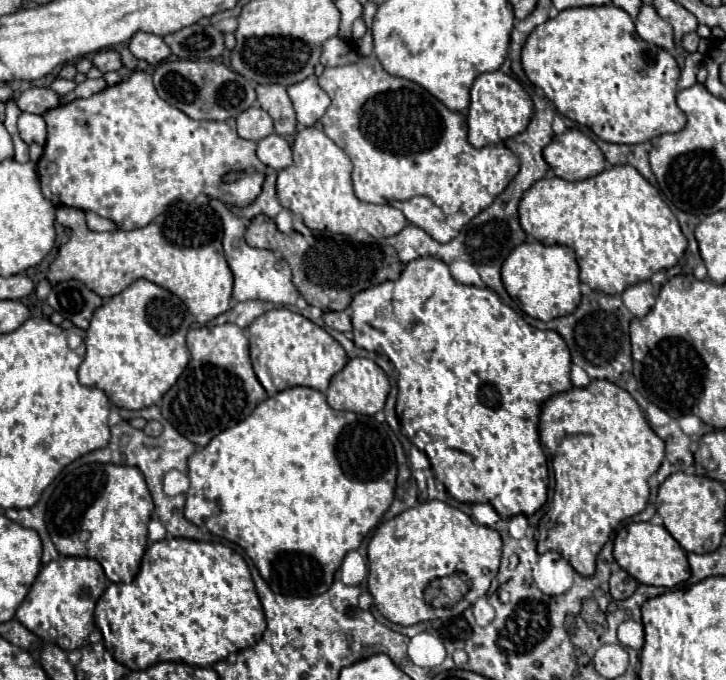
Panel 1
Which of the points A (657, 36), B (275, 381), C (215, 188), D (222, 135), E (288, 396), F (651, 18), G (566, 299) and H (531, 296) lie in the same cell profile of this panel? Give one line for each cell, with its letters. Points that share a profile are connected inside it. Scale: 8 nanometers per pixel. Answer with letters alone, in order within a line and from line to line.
A F
B
C D
E
G H

